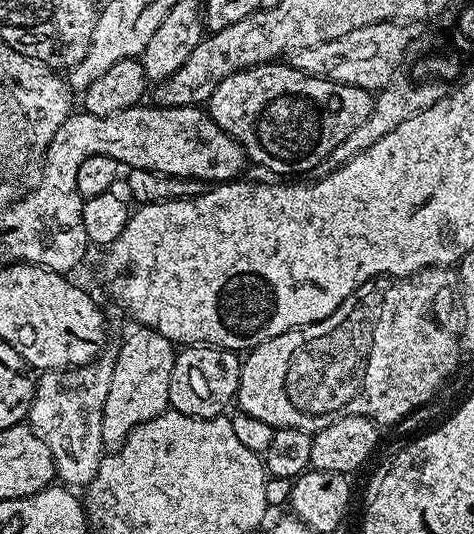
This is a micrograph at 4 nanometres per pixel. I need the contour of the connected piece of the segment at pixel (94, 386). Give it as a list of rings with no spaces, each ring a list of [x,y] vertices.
[[[104,354],[93,363],[83,364],[79,368],[44,371],[40,375],[43,377],[35,380],[35,397],[30,410],[27,411],[29,427],[43,439],[45,446],[49,446],[49,450],[53,454],[56,477],[64,485],[75,490],[86,489],[87,484],[93,482],[93,474],[97,474],[99,464],[105,455],[101,422],[105,410],[105,397],[109,394],[109,382],[113,382],[114,365],[114,355]]]

